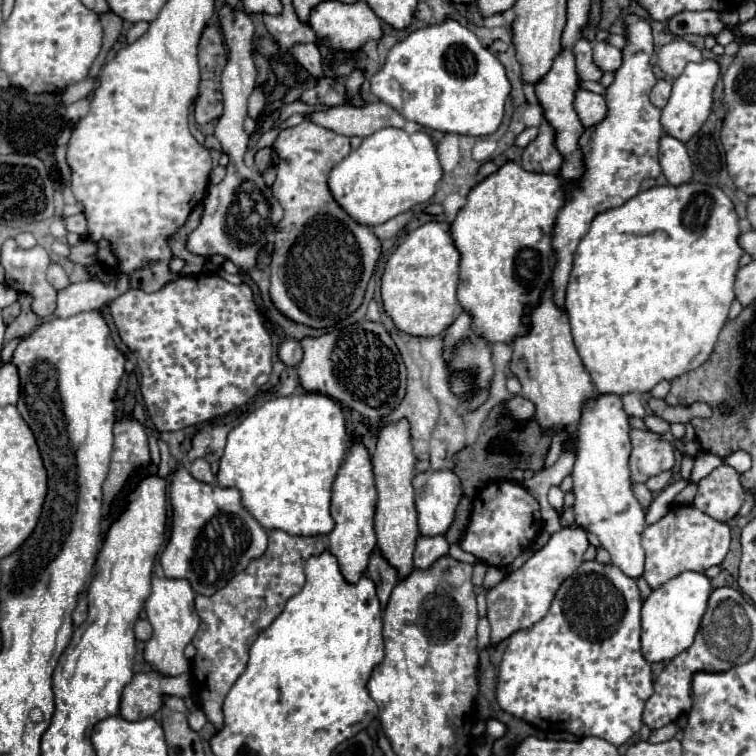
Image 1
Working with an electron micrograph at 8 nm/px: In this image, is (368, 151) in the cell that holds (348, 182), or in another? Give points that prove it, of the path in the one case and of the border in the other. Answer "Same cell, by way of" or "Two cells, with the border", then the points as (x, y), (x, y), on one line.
Same cell, by way of (358, 165)

